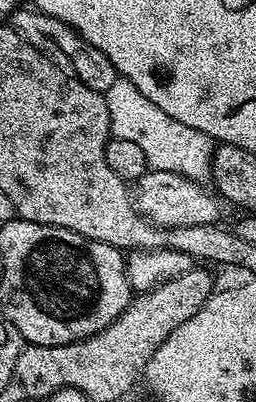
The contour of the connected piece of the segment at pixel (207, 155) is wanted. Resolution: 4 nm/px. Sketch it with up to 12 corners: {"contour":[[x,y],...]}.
{"contour":[[133,83],[104,96],[111,134],[136,143],[150,169],[199,183],[216,145],[176,123]]}

